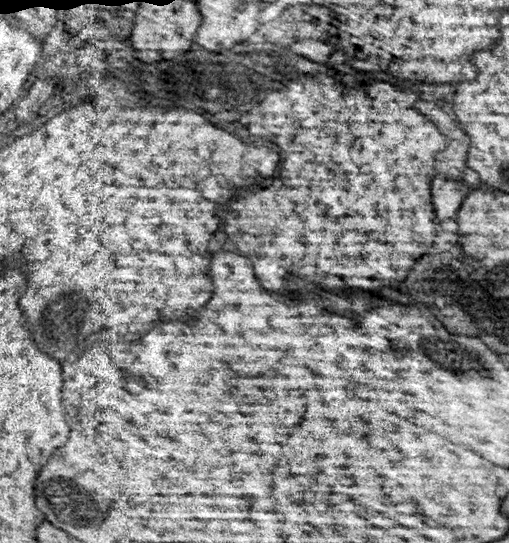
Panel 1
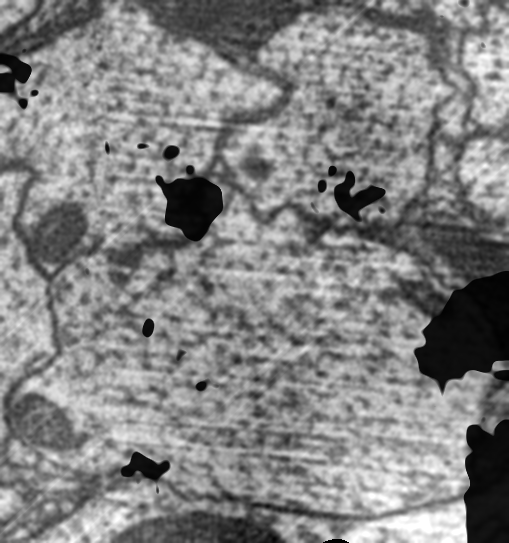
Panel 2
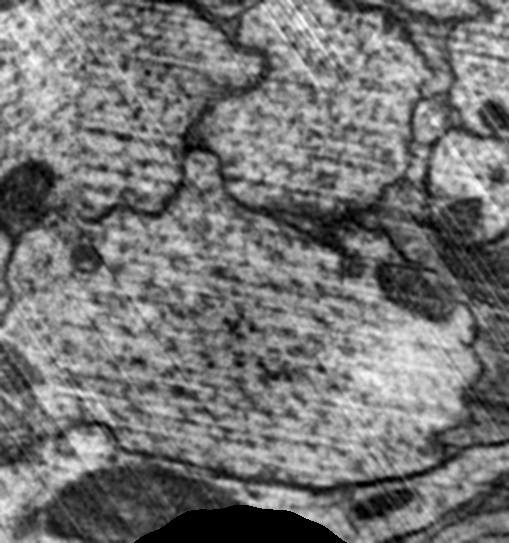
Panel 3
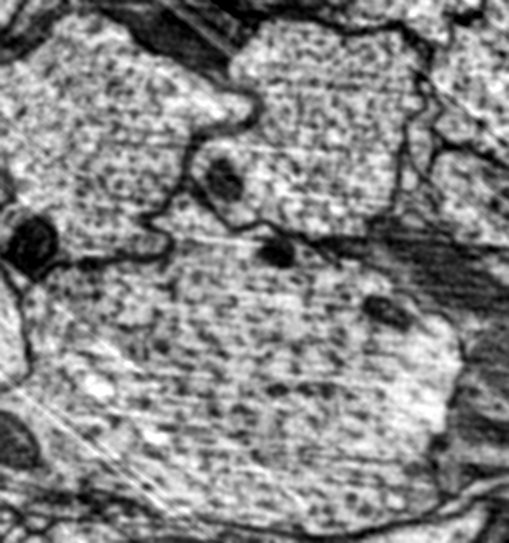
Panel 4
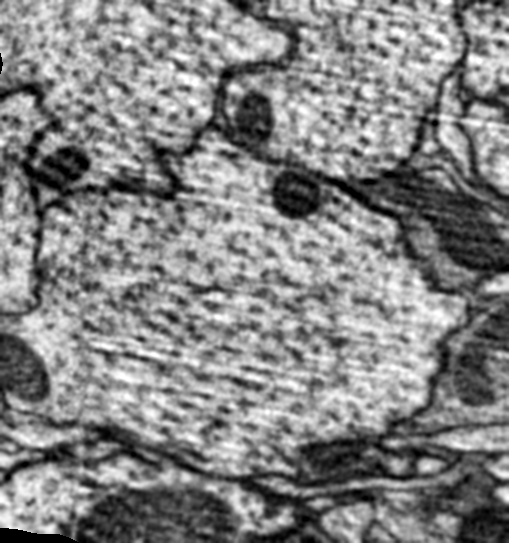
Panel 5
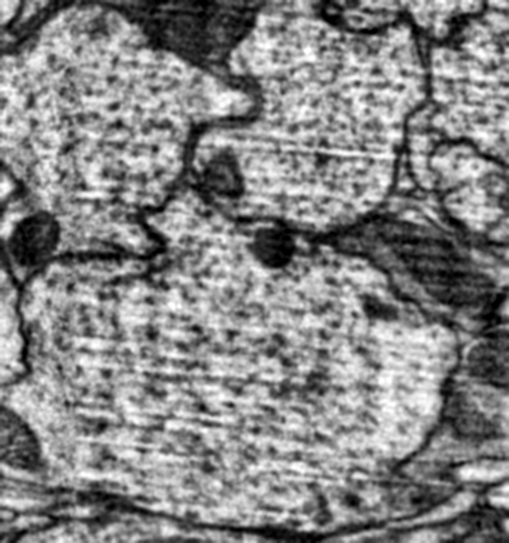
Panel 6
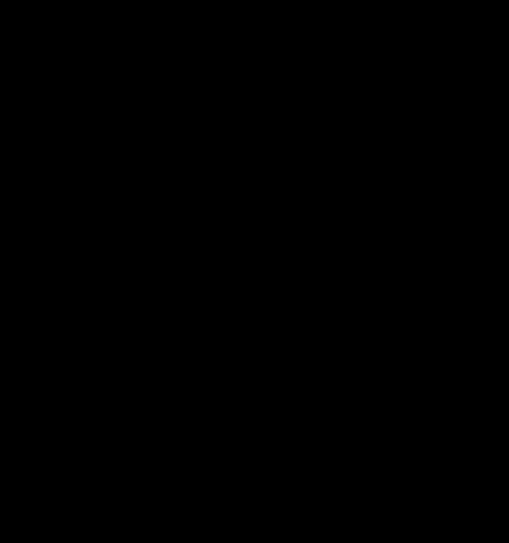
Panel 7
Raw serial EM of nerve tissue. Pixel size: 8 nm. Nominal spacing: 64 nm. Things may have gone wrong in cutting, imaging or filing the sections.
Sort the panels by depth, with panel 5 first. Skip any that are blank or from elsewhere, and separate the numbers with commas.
5, 6, 4, 2, 1, 3

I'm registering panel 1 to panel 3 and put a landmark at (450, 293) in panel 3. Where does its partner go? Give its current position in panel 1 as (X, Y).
(499, 356)

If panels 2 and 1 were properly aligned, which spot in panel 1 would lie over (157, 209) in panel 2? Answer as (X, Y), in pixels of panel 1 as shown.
(162, 279)

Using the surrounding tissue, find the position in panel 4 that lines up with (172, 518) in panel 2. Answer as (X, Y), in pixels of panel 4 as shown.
(144, 539)

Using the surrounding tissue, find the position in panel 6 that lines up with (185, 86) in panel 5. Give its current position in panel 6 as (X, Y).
(153, 142)

